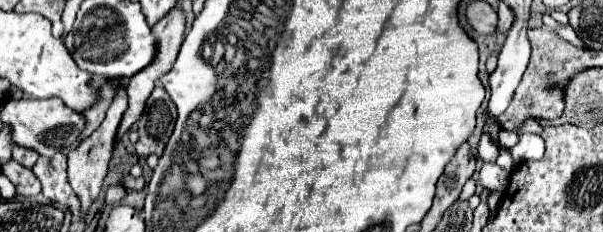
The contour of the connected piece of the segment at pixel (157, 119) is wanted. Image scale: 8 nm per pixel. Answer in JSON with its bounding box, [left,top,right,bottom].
[134,81,176,157]

